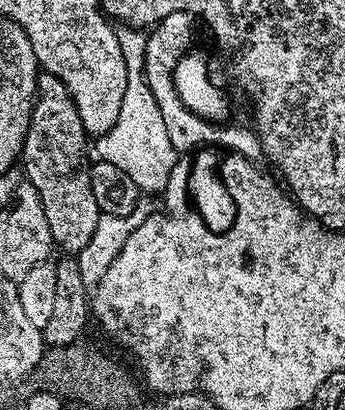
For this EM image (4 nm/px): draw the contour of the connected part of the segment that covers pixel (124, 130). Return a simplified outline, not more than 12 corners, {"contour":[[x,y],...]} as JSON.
{"contour":[[119,27],[127,64],[121,115],[93,149],[144,193],[177,160],[145,79],[147,33]]}

